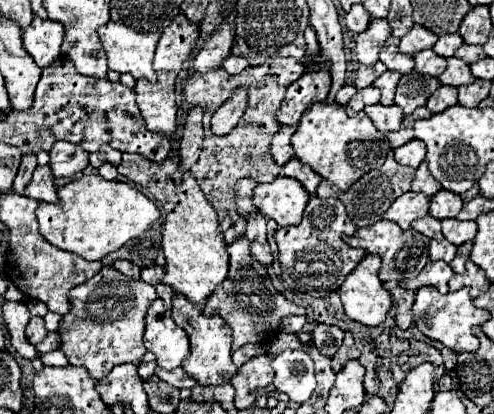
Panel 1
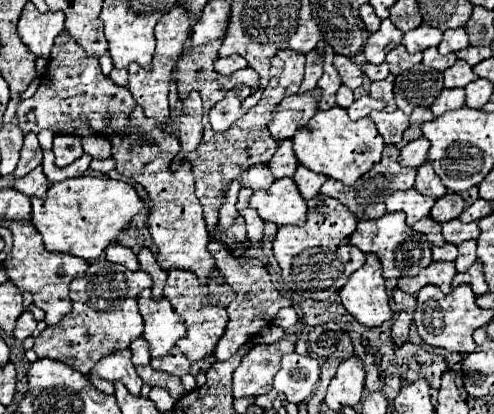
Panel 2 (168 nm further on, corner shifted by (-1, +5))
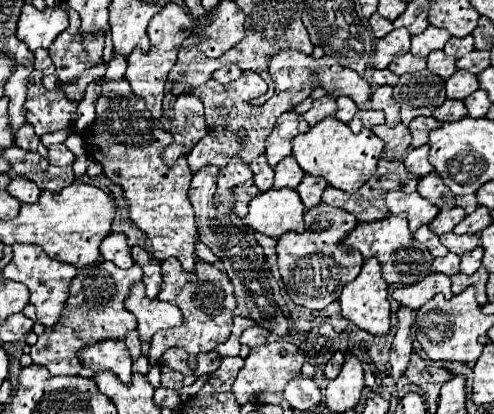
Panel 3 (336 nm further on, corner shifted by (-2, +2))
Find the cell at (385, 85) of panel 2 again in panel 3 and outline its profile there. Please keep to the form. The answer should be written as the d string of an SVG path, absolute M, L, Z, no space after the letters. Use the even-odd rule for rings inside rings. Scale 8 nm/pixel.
M379 86L373 92L373 98L369 102L369 108L383 110L389 126L397 126L401 122L399 120L399 106L397 106L397 102L393 98L393 88L391 86Z

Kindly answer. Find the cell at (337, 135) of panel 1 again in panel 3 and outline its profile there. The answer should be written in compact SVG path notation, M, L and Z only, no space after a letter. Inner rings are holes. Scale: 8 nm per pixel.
M337 118L321 120L307 134L299 134L297 138L293 138L291 144L293 158L305 174L321 176L329 182L329 186L343 192L357 192L377 170L377 160L383 152L381 138L377 138L371 130L361 130L359 134L353 134L351 128Z

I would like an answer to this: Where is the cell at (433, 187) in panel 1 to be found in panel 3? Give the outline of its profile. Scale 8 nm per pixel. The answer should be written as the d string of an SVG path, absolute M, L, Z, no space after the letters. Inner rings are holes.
M431 172L419 180L417 192L425 200L429 200L433 206L437 206L439 210L451 210L455 206L453 192L441 182L441 178L435 172Z

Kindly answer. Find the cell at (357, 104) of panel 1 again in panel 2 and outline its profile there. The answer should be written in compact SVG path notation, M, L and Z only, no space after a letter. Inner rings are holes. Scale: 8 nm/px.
M362 95L348 107L348 115L356 121L360 117L366 117L374 109L384 109L384 101L382 99L372 99L370 95Z

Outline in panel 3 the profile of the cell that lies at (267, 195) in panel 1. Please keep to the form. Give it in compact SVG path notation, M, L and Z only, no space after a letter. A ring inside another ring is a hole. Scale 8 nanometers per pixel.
M281 188L255 196L243 222L255 232L279 238L285 232L305 232L303 214L305 206L299 202L299 194L291 188Z

